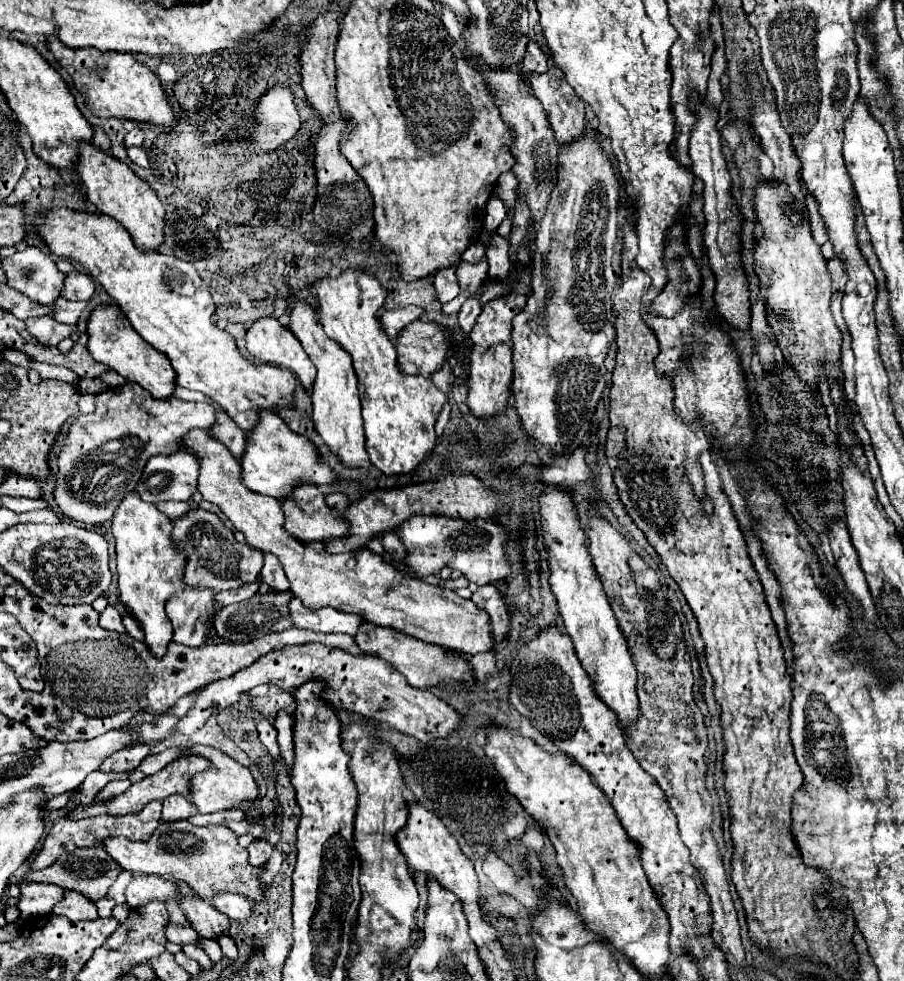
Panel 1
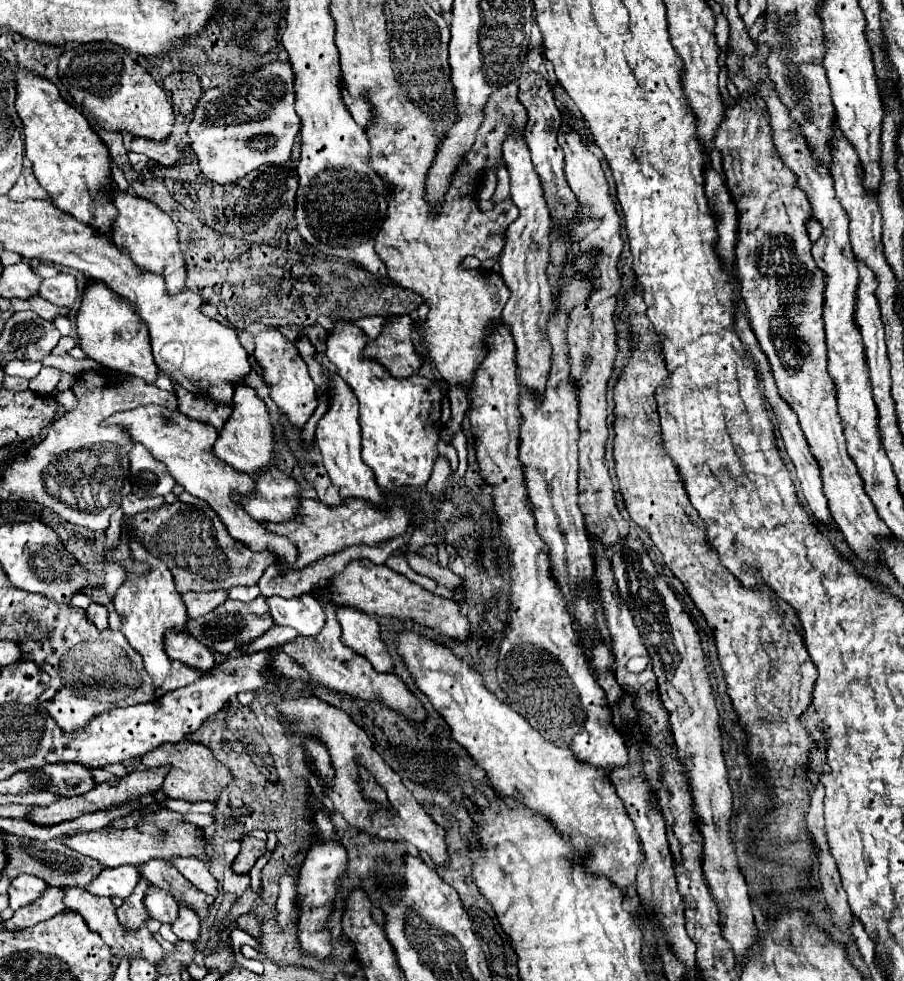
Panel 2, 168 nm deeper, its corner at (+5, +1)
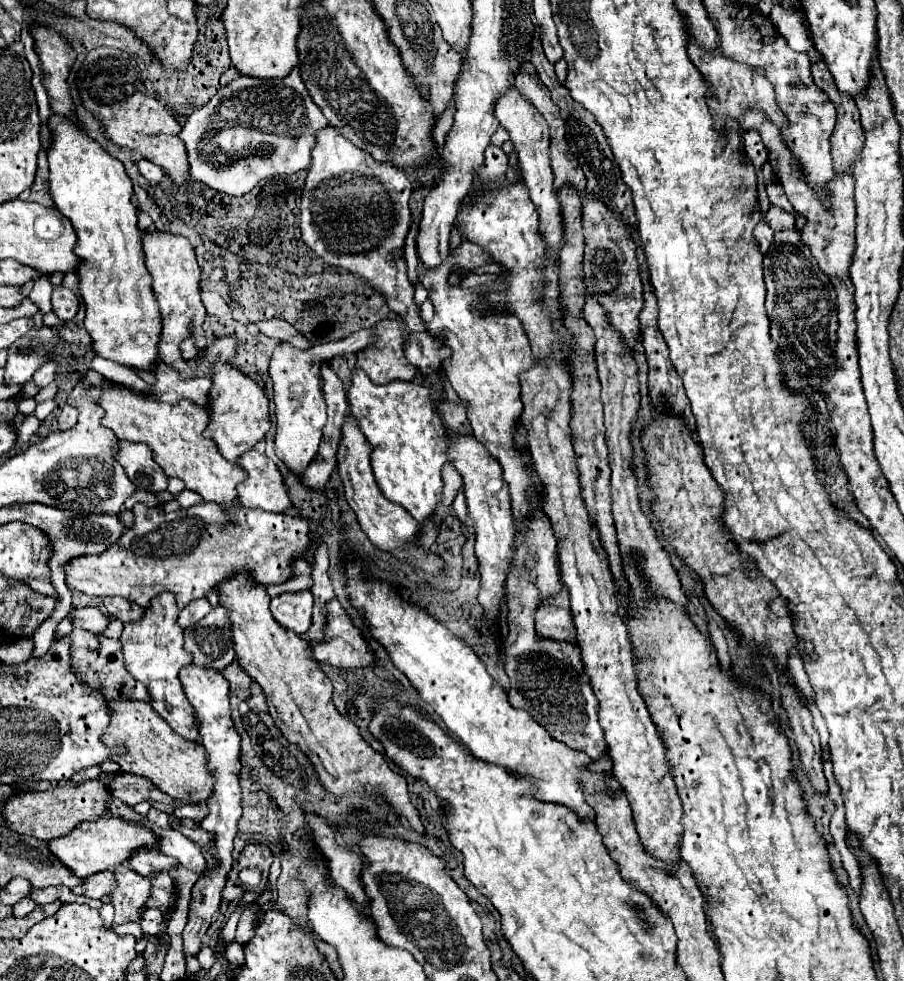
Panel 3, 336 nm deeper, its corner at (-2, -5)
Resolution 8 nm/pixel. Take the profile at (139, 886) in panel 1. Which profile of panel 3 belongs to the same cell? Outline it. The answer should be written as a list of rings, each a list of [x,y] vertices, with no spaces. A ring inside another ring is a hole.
[[[95,873],[87,879],[83,879],[83,885],[77,887],[77,893],[91,897],[91,899],[101,899],[109,891],[115,889],[115,877],[113,873]]]

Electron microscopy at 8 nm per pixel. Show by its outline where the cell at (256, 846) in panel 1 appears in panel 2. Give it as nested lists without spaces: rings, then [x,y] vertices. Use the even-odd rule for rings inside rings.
[[[244,837],[242,849],[232,863],[232,871],[240,873],[240,875],[248,873],[252,869],[252,865],[256,863],[256,859],[264,853],[266,853],[266,841],[260,841],[260,839],[254,839],[254,837]]]

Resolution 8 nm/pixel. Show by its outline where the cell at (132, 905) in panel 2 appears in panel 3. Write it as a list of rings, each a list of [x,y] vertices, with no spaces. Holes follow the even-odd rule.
[[[119,865],[119,869],[115,869],[115,881],[115,893],[109,893],[115,907],[113,923],[139,921],[139,909],[145,907],[149,897],[149,881],[139,877],[139,873],[129,869],[129,865]]]

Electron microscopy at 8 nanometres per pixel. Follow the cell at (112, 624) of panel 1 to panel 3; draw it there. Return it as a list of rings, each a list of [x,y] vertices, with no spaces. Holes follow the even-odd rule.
[[[85,607],[85,609],[77,609],[71,621],[73,621],[73,627],[81,627],[91,633],[101,633],[107,627],[109,617],[95,607]]]

